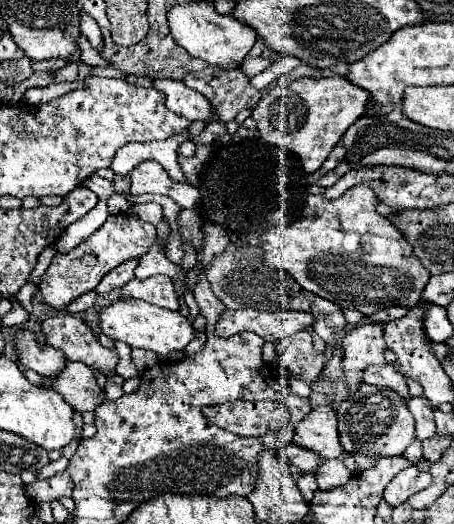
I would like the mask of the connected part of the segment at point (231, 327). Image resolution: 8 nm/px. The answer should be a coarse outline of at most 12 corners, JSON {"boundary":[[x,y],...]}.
{"boundary":[[224,310],[214,334],[278,342],[312,326],[306,312]]}

